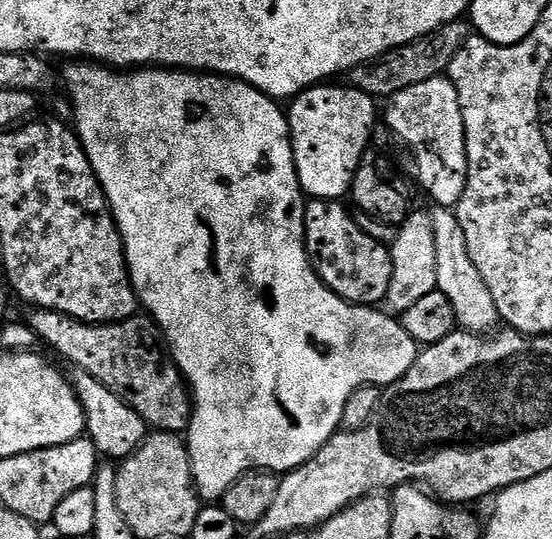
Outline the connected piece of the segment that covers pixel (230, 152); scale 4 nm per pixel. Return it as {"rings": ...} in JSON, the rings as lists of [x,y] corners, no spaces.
{"rings":[[[71,63],[68,65],[71,66],[67,70],[62,70],[61,81],[64,86],[67,84],[67,93],[71,96],[72,107],[75,108],[75,121],[73,120],[73,125],[79,134],[79,142],[82,143],[83,150],[87,152],[89,163],[101,183],[103,193],[107,196],[107,204],[112,215],[115,216],[115,224],[119,227],[119,234],[123,237],[123,248],[127,254],[127,268],[131,274],[131,284],[135,287],[136,298],[141,302],[142,308],[144,305],[148,309],[144,310],[150,314],[155,324],[158,325],[160,333],[163,334],[166,344],[169,346],[169,352],[176,367],[182,373],[183,380],[189,386],[193,408],[191,411],[191,423],[185,430],[185,444],[187,454],[191,457],[191,474],[195,480],[195,490],[197,490],[200,498],[204,502],[215,503],[222,498],[226,489],[242,473],[250,473],[256,469],[265,469],[276,475],[282,475],[297,467],[301,467],[309,459],[313,459],[313,455],[317,455],[317,451],[321,451],[321,447],[325,447],[325,443],[334,433],[340,432],[343,424],[345,403],[349,403],[349,395],[353,395],[353,391],[357,391],[362,385],[376,384],[380,387],[386,387],[394,383],[397,379],[401,379],[401,375],[405,375],[405,371],[409,371],[409,367],[413,367],[413,363],[416,357],[419,356],[421,349],[420,346],[415,344],[415,340],[405,332],[402,324],[394,316],[391,316],[392,318],[386,317],[385,314],[378,313],[380,310],[375,307],[352,305],[351,302],[338,297],[316,275],[315,269],[307,257],[307,247],[303,243],[303,216],[307,207],[305,204],[305,194],[303,188],[299,185],[299,176],[297,175],[297,167],[295,166],[288,114],[284,110],[283,113],[279,110],[280,102],[276,98],[268,97],[260,89],[254,89],[249,83],[237,81],[234,77],[221,77],[218,75],[208,75],[202,71],[168,69],[166,67],[139,67],[134,71],[120,71],[118,68],[104,67],[99,63]]]}

